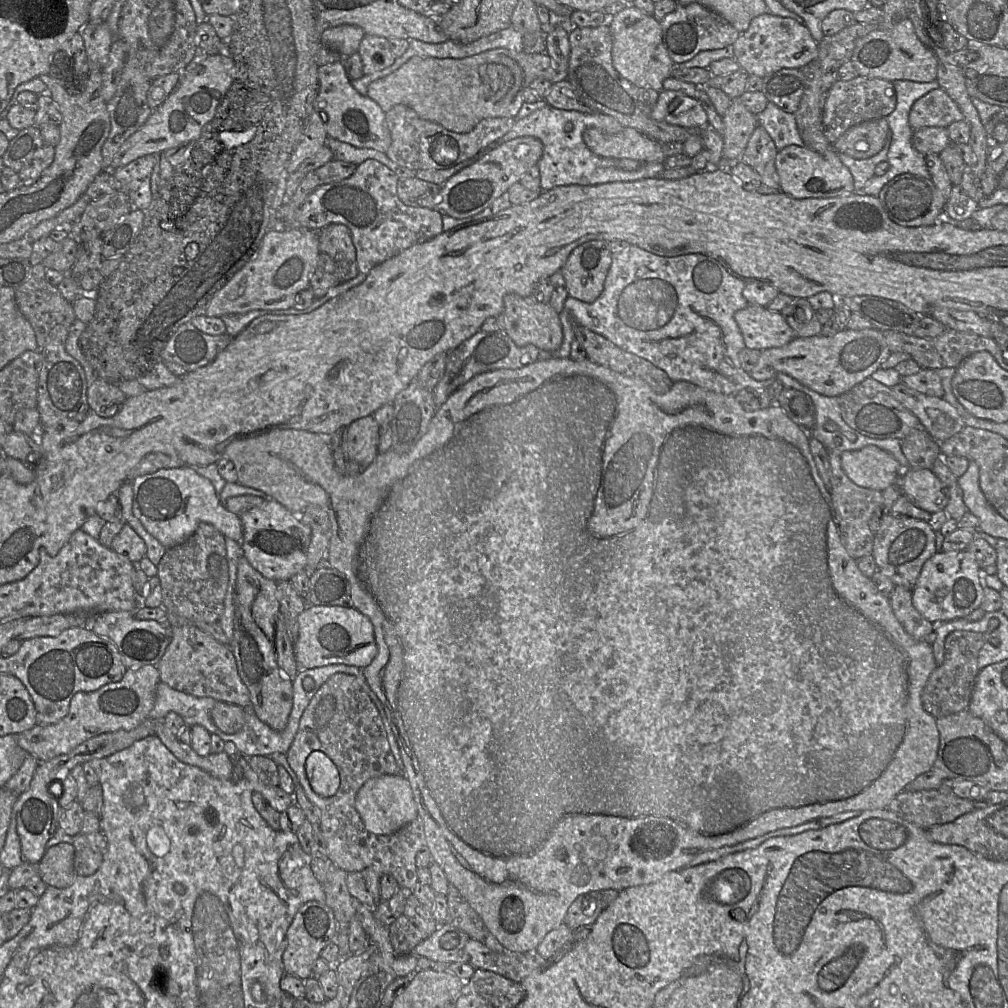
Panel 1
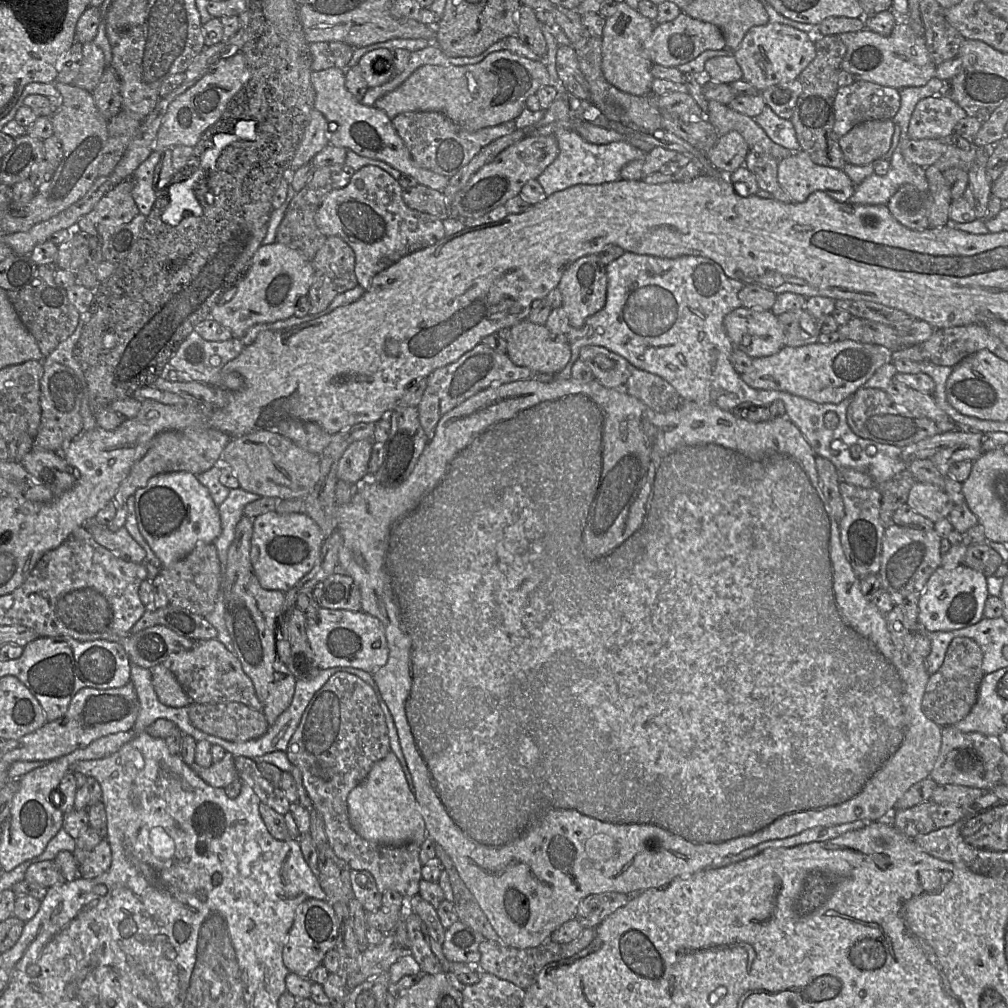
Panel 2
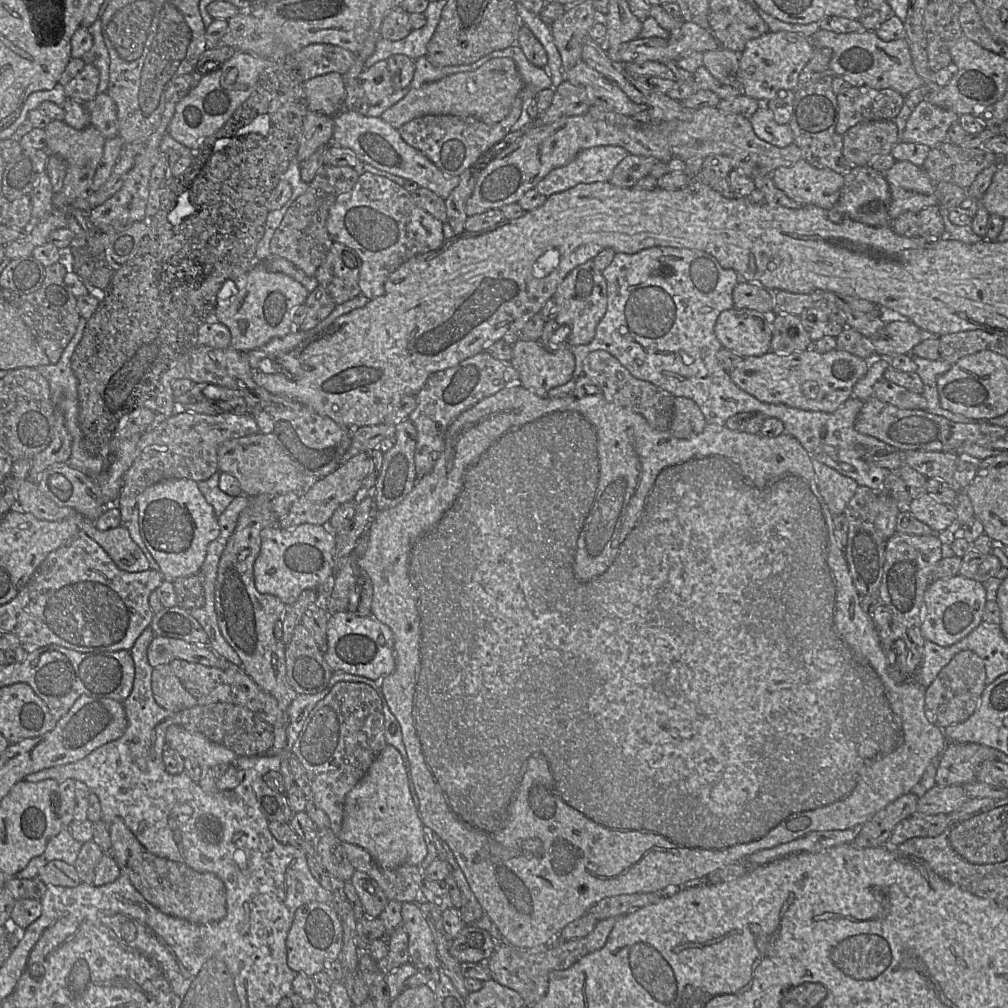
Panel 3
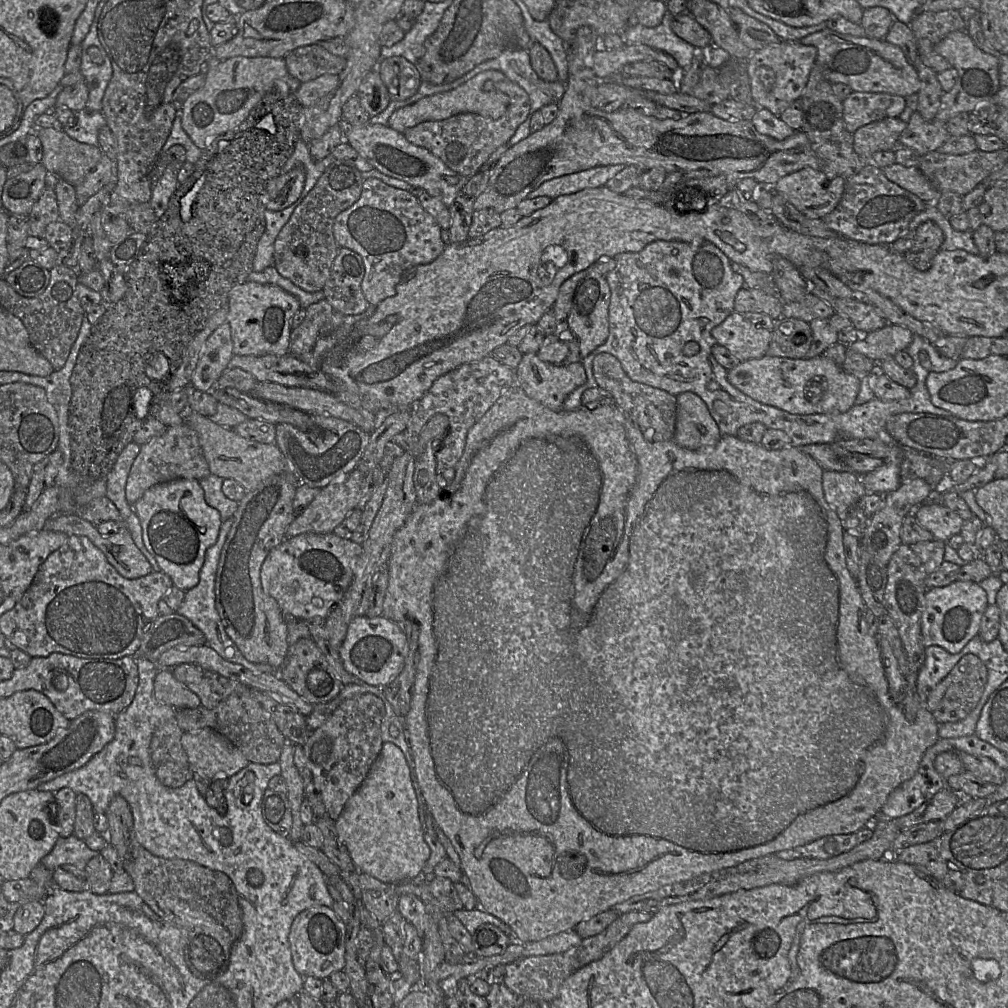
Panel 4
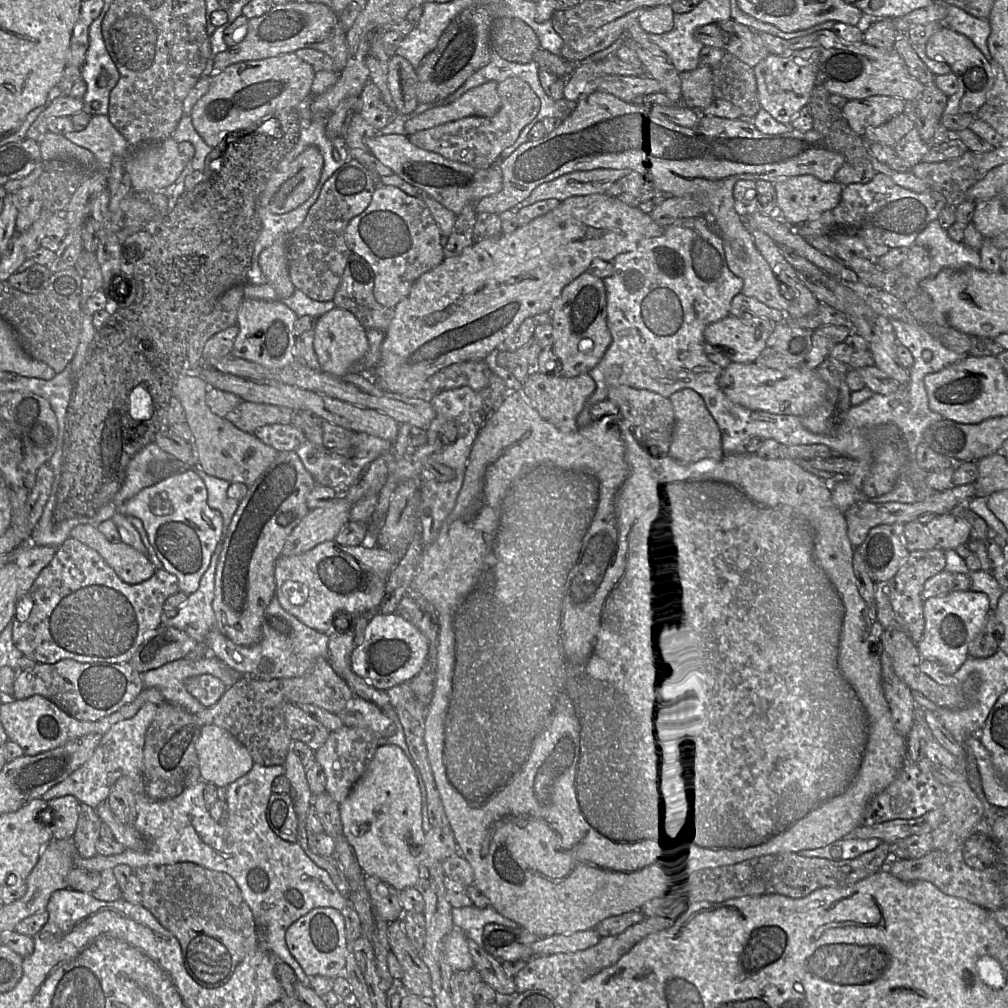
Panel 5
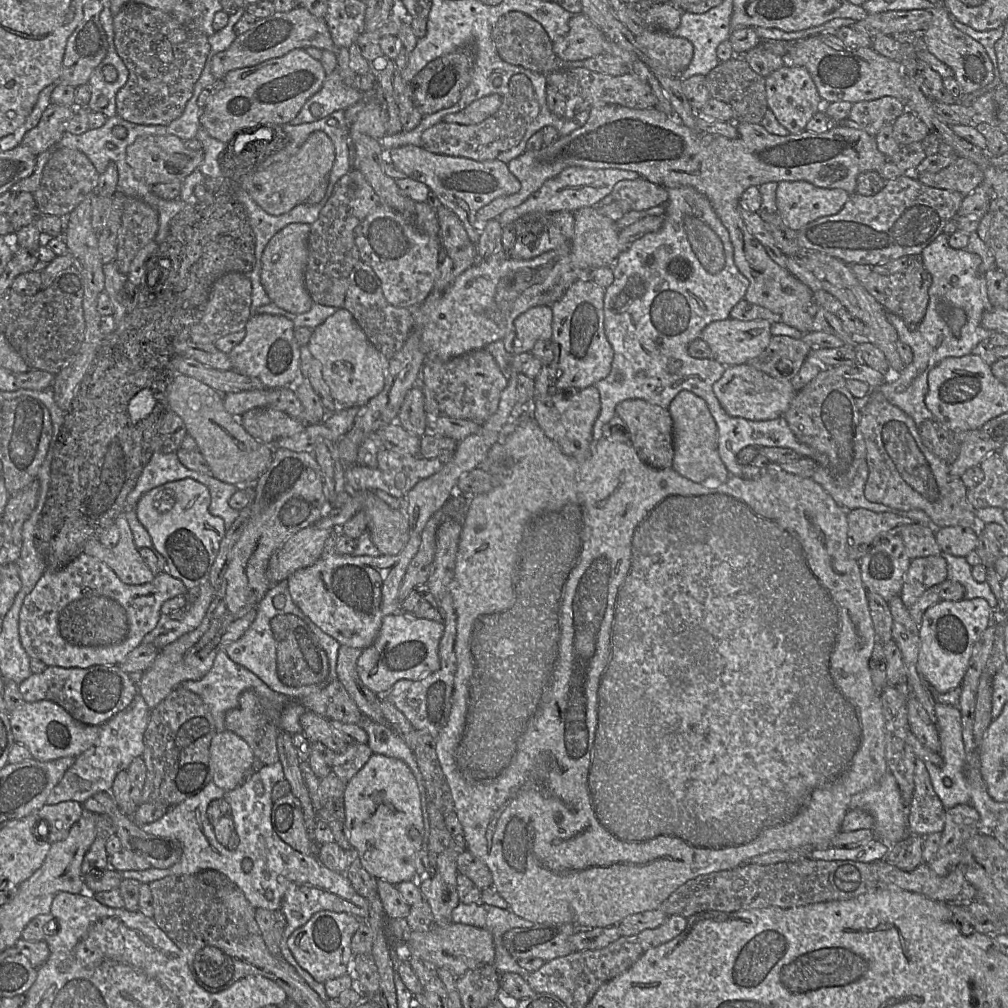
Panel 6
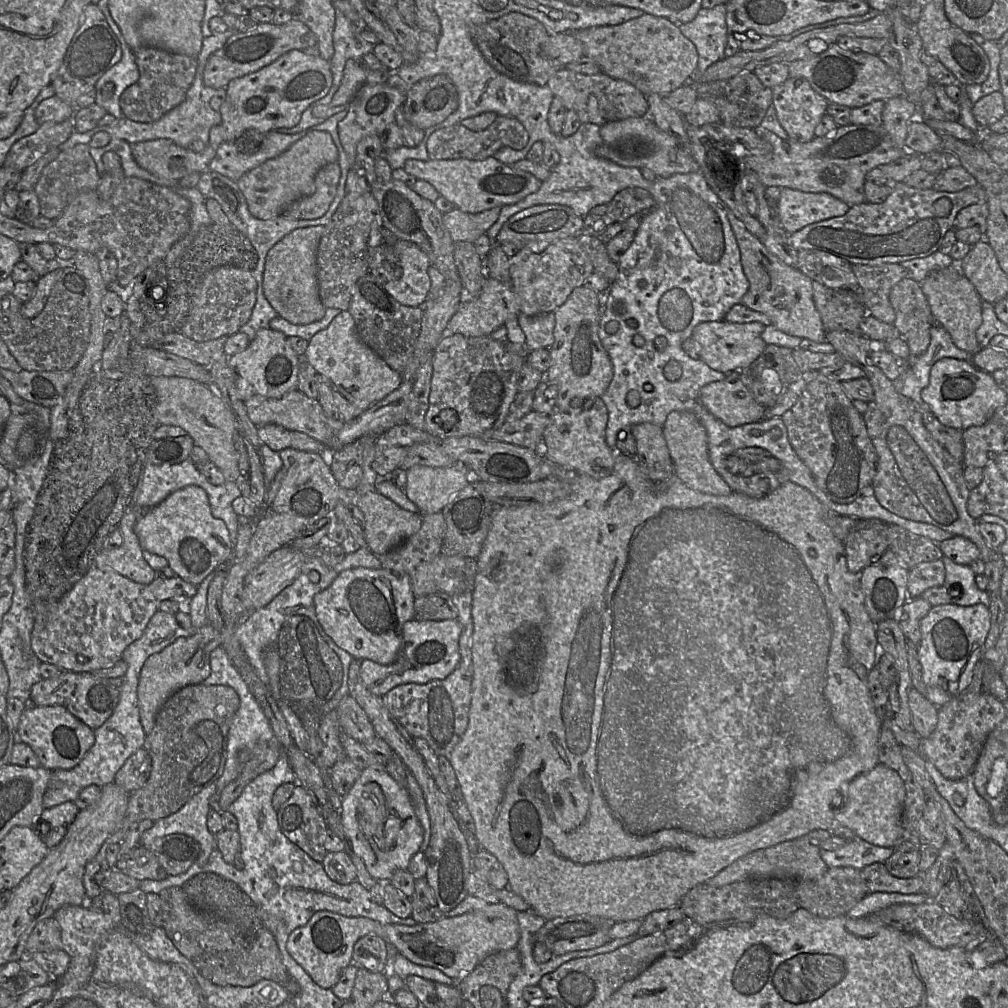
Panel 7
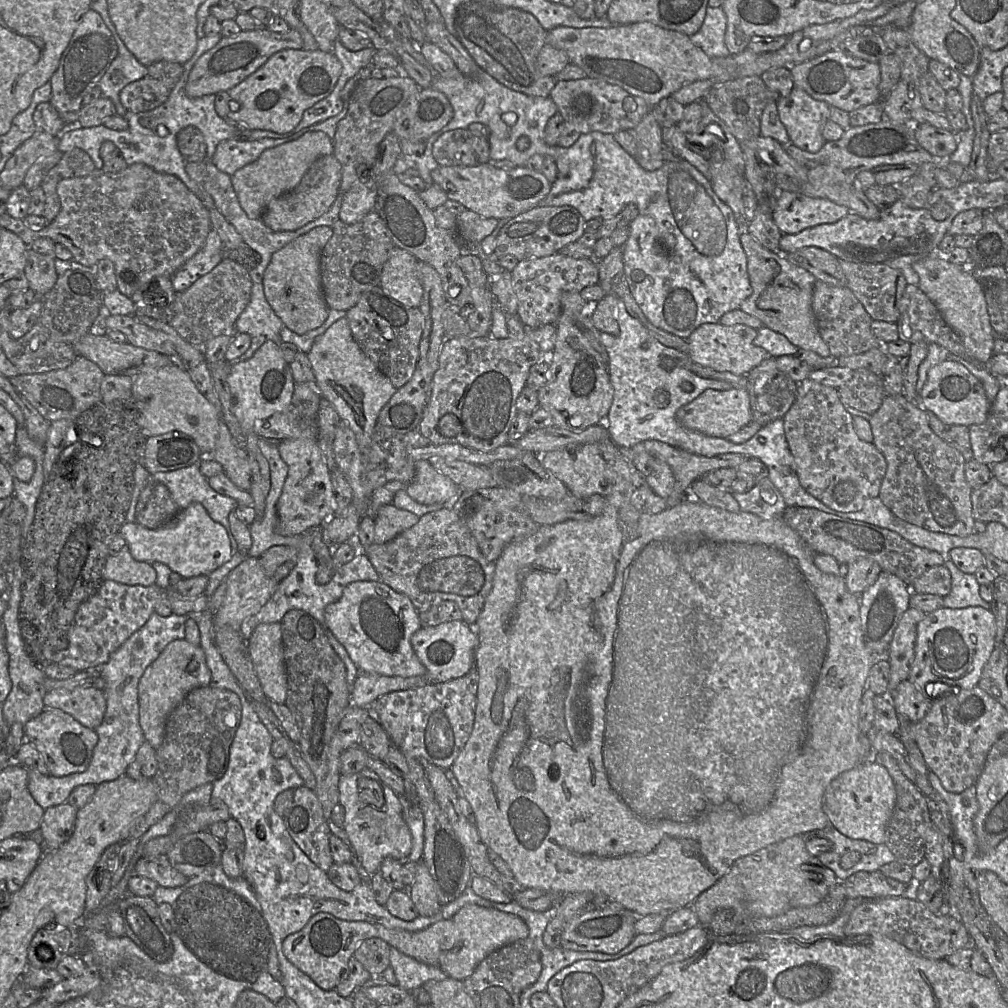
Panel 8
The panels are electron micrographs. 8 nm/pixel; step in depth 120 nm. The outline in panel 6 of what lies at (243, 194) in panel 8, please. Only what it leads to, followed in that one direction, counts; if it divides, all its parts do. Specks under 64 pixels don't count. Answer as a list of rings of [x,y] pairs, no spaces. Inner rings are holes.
[[[322,131],[311,133],[299,151],[286,161],[274,163],[264,169],[241,176],[241,187],[268,214],[279,216],[295,206],[305,203],[310,194],[325,180],[335,160],[332,141]]]

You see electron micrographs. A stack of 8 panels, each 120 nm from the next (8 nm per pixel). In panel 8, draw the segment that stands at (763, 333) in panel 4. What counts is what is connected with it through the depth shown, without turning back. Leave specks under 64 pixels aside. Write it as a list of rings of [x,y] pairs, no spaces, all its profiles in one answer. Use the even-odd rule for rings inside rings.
[[[704,323],[687,338],[689,358],[696,364],[717,372],[730,372],[746,376],[767,356],[766,350],[753,344],[757,330],[746,325],[725,326],[720,323]]]

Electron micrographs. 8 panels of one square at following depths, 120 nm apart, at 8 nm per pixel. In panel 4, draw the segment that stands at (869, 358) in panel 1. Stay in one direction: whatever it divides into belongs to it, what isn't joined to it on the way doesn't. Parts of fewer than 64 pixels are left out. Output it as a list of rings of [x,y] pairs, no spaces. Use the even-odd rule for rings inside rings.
[[[764,355],[759,359],[739,362],[727,371],[727,378],[736,389],[752,399],[790,414],[839,414],[855,404],[860,379],[843,370],[822,355],[810,359],[791,359]]]

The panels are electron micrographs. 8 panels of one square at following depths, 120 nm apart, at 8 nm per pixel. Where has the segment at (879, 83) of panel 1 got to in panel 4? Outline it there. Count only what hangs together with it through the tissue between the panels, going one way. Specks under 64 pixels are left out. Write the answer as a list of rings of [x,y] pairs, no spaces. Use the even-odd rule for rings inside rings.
[[[852,91],[842,103],[844,124],[852,134],[872,122],[899,117],[906,106],[906,100],[902,96],[855,91]]]

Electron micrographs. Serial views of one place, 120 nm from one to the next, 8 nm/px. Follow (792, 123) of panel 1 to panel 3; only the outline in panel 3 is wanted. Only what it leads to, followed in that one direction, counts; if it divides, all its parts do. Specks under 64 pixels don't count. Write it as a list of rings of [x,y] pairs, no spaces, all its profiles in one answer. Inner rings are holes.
[[[761,105],[749,120],[755,134],[761,140],[778,148],[785,148],[794,143],[793,132],[789,124],[778,124],[773,112],[766,105]]]

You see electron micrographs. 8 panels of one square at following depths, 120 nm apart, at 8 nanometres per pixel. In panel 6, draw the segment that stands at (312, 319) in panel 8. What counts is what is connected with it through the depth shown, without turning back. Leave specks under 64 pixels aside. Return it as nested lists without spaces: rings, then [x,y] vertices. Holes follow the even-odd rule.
[[[292,223],[285,226],[269,240],[261,257],[260,281],[265,292],[276,306],[294,314],[309,311],[314,303],[304,283],[309,232],[309,224]]]

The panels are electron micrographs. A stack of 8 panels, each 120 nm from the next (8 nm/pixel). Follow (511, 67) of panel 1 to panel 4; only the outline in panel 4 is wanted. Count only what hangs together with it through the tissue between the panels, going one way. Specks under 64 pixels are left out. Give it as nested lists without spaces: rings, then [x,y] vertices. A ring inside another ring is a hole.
[[[498,70],[481,72],[455,89],[425,96],[410,105],[398,108],[391,114],[387,126],[403,134],[408,128],[421,122],[444,120],[460,113],[474,113],[484,118],[497,120],[506,112],[509,97],[496,89],[484,91],[484,84],[487,81],[496,84],[505,79],[507,79],[506,76]]]

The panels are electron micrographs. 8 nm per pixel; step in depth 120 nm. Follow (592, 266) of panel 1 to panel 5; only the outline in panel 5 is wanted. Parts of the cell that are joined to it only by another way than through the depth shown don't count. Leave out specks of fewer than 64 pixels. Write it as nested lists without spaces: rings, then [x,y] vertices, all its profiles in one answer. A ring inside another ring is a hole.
[[[589,271],[566,285],[551,310],[554,330],[553,351],[562,364],[561,375],[567,378],[589,373],[603,358],[612,342],[607,325],[607,296],[604,281]]]

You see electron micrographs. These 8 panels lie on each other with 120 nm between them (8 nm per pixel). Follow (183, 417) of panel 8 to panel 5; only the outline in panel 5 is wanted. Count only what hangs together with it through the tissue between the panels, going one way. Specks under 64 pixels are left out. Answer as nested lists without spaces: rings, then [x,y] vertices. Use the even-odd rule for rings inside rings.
[[[194,373],[179,376],[172,388],[172,396],[181,402],[185,423],[192,434],[192,445],[197,454],[197,467],[209,476],[223,479],[229,483],[242,483],[248,487],[276,458],[278,451],[264,444],[253,434],[236,428],[225,418],[211,412],[205,402],[208,384]]]

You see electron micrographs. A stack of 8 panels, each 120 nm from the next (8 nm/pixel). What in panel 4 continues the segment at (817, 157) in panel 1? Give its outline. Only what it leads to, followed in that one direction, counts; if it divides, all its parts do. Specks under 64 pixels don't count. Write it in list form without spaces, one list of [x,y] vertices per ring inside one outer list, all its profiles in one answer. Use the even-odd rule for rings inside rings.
[[[806,167],[782,177],[772,187],[806,218],[822,219],[838,205],[845,181],[839,176],[827,178],[822,171]]]

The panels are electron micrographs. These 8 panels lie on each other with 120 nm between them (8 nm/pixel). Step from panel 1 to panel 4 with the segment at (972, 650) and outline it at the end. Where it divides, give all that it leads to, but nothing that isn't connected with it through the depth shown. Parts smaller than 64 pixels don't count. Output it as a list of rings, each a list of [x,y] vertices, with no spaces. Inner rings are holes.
[[[974,654],[964,655],[950,673],[929,693],[925,706],[937,723],[955,723],[966,718],[979,702],[987,683],[987,668]]]

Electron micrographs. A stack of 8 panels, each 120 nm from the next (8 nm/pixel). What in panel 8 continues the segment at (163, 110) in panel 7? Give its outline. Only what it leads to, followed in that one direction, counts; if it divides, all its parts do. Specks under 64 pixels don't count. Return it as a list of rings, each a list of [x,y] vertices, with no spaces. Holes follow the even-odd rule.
[[[158,61],[147,67],[147,74],[140,80],[131,82],[120,93],[122,105],[132,113],[151,111],[170,96],[183,73],[183,65]]]

